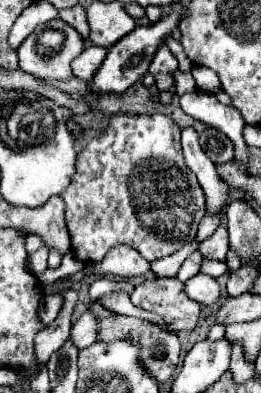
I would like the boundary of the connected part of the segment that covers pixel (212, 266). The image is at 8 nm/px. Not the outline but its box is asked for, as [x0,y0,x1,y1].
[202,259,228,277]

